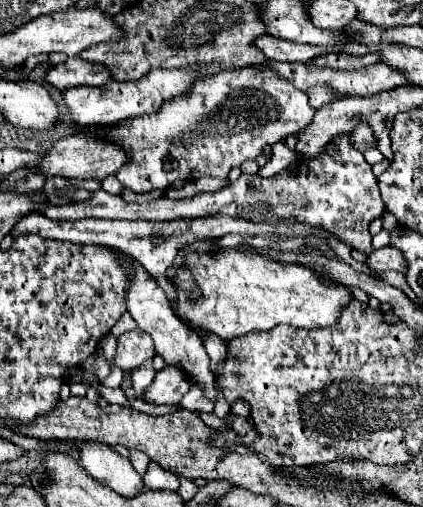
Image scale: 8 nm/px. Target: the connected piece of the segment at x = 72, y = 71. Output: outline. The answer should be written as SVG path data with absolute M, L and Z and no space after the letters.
M69 57L65 63L59 63L45 73L45 81L61 91L67 87L77 87L77 85L101 87L109 79L111 75L107 75L103 67L95 63L87 63L79 57Z

